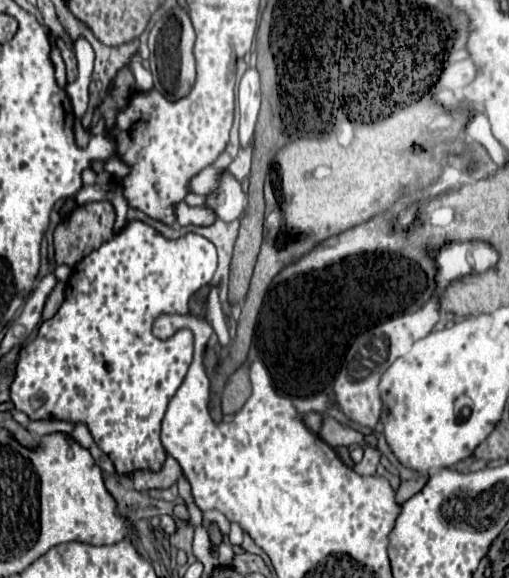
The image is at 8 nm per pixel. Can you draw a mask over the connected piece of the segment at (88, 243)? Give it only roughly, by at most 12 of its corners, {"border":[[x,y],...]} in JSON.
{"border":[[108,201],[78,207],[54,233],[56,265],[74,267],[114,237]]}

